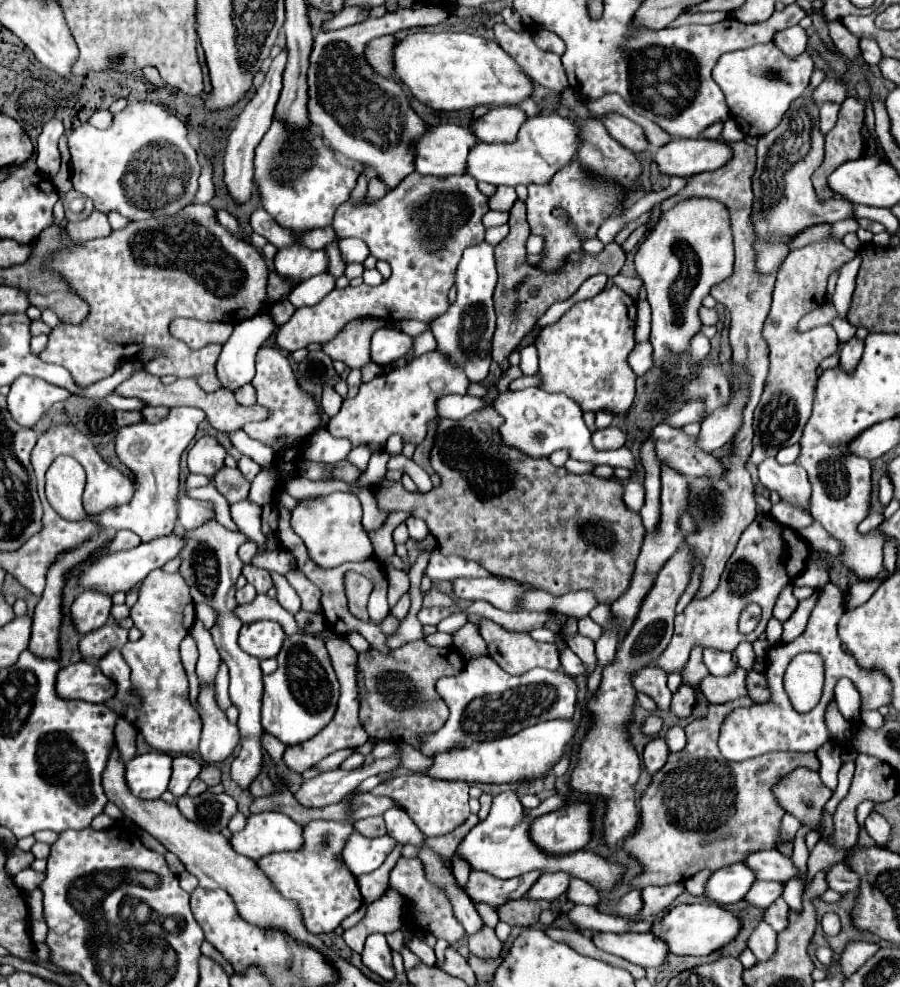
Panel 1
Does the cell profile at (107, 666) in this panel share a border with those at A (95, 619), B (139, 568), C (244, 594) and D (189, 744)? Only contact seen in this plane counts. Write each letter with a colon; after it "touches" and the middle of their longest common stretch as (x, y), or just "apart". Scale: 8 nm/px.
A: apart
B: apart
C: apart
D: touches (130, 681)

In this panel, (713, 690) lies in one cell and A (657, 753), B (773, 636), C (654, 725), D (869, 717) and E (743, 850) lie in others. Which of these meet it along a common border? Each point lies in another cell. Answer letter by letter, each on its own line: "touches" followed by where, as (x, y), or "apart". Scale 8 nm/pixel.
A: apart
B: apart
C: apart
D: apart
E: touches (729, 701)

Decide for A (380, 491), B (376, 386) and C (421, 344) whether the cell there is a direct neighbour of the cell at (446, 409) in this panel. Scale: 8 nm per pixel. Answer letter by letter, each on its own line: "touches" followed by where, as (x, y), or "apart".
A: touches (466, 416)
B: touches (444, 396)
C: apart

